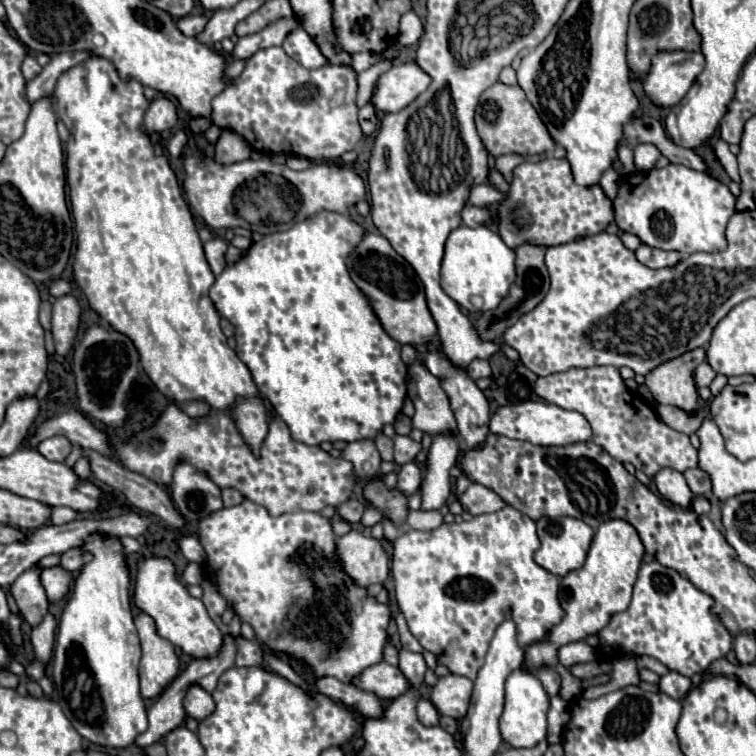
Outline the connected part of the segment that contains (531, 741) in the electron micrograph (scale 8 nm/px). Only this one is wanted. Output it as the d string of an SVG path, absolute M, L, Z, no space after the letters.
M516 669L506 679L506 705L500 717L500 733L512 747L534 747L546 739L546 713L550 709L550 695L528 669Z

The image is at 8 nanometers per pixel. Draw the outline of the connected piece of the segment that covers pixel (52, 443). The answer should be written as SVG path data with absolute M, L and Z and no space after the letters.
M60 435L50 437L50 439L44 439L36 447L36 451L40 455L44 455L48 461L64 461L68 457L70 449L72 449L72 443L66 437L60 437Z

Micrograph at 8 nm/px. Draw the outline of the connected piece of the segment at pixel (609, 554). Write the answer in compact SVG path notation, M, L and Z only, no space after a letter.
M612 519L598 527L586 563L580 569L570 571L566 577L560 579L560 607L564 611L564 619L556 627L552 627L550 631L552 643L536 643L526 647L526 667L540 667L540 665L552 667L561 677L560 695L566 701L574 701L576 697L581 696L582 689L590 685L606 683L610 675L600 675L590 681L580 681L558 663L556 649L572 641L584 641L588 635L602 631L610 623L612 615L628 609L632 597L632 585L636 581L642 555L644 555L644 545L640 541L638 531L622 519Z

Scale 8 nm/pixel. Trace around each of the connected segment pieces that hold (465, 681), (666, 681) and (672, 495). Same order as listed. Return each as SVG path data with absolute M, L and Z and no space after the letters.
M450 673L450 675L438 679L438 683L432 687L430 699L442 715L448 715L448 717L454 717L460 721L460 719L464 719L464 715L468 711L472 685L474 683L468 677Z
M670 671L660 679L660 691L678 701L684 699L684 695L690 691L690 687L692 687L692 681L686 675L680 675L676 671Z
M660 469L654 475L654 483L658 493L668 499L672 505L680 505L680 507L688 507L692 501L692 491L684 479L684 475L680 471L672 471L672 469Z

